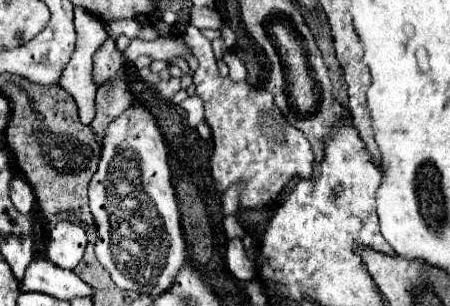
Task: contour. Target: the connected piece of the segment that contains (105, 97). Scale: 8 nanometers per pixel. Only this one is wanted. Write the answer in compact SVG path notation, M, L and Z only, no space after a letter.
M115 79L111 85L103 85L97 89L97 99L95 99L95 119L91 123L91 129L95 133L95 139L99 145L103 143L107 125L119 117L127 105L133 103L133 95L127 89L125 79Z

